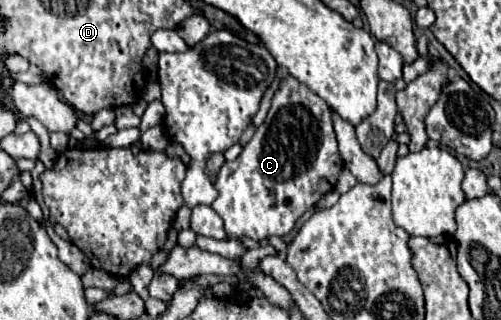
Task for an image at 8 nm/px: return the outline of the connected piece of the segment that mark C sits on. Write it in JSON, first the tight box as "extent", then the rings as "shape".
{"extent":[213,77,343,241],"shape":[[[287,77],[281,83],[281,89],[271,101],[265,123],[261,123],[253,139],[243,147],[241,155],[233,161],[225,161],[217,177],[219,197],[213,201],[215,213],[223,219],[225,231],[229,237],[241,239],[249,237],[253,241],[263,241],[273,235],[285,237],[293,231],[297,219],[309,211],[321,197],[335,189],[337,177],[343,169],[343,161],[337,151],[337,139],[331,125],[331,111],[319,95],[299,83],[295,77]]]}

